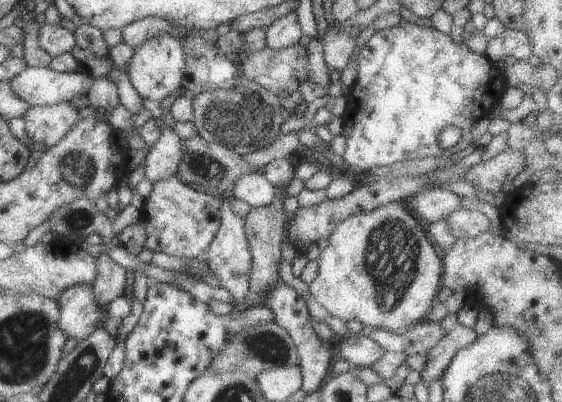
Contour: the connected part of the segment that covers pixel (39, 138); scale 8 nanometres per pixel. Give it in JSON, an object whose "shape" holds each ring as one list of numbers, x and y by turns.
{"shape":[[69,102,33,105,22,118,26,134,36,144,51,147,81,119,79,110]]}

